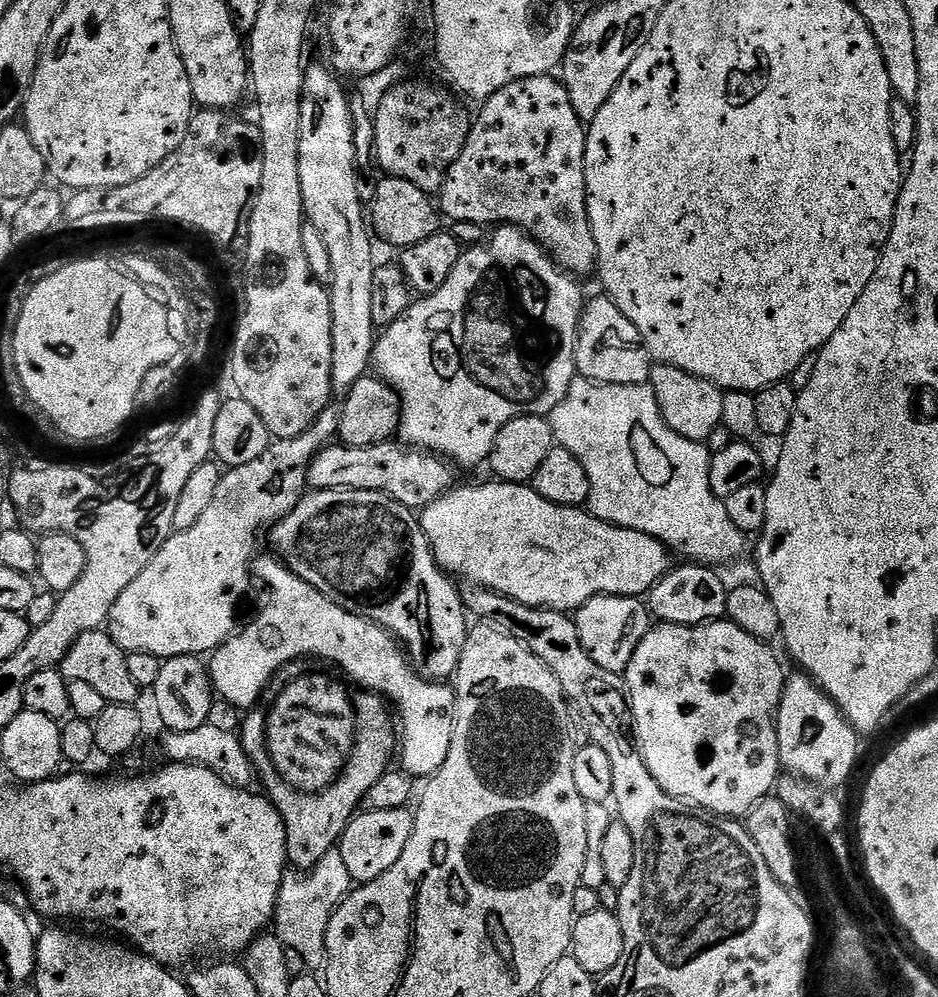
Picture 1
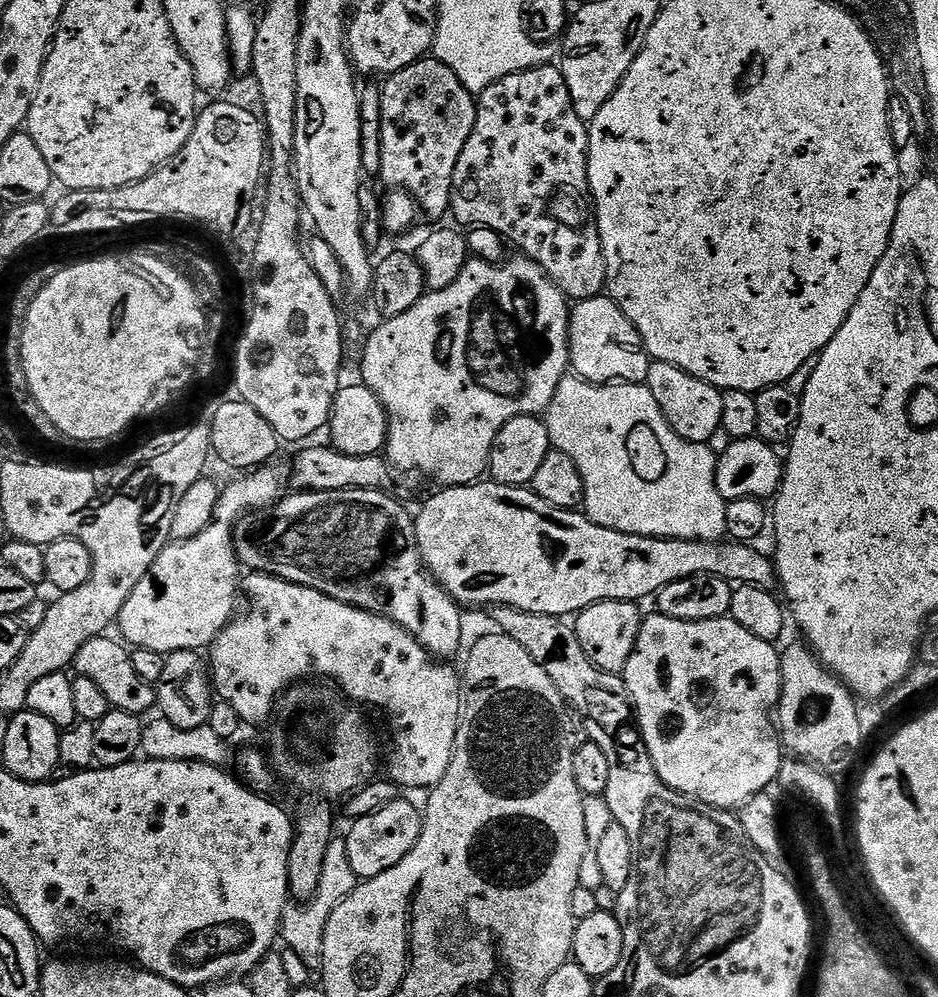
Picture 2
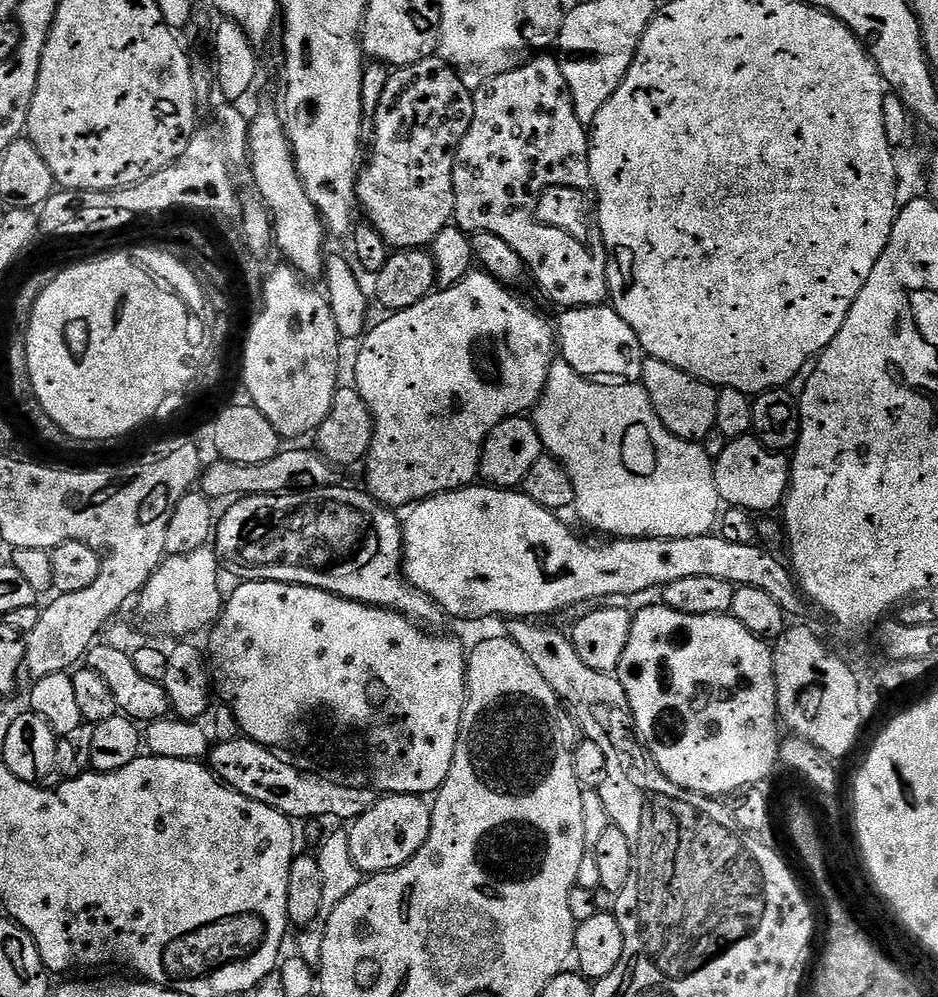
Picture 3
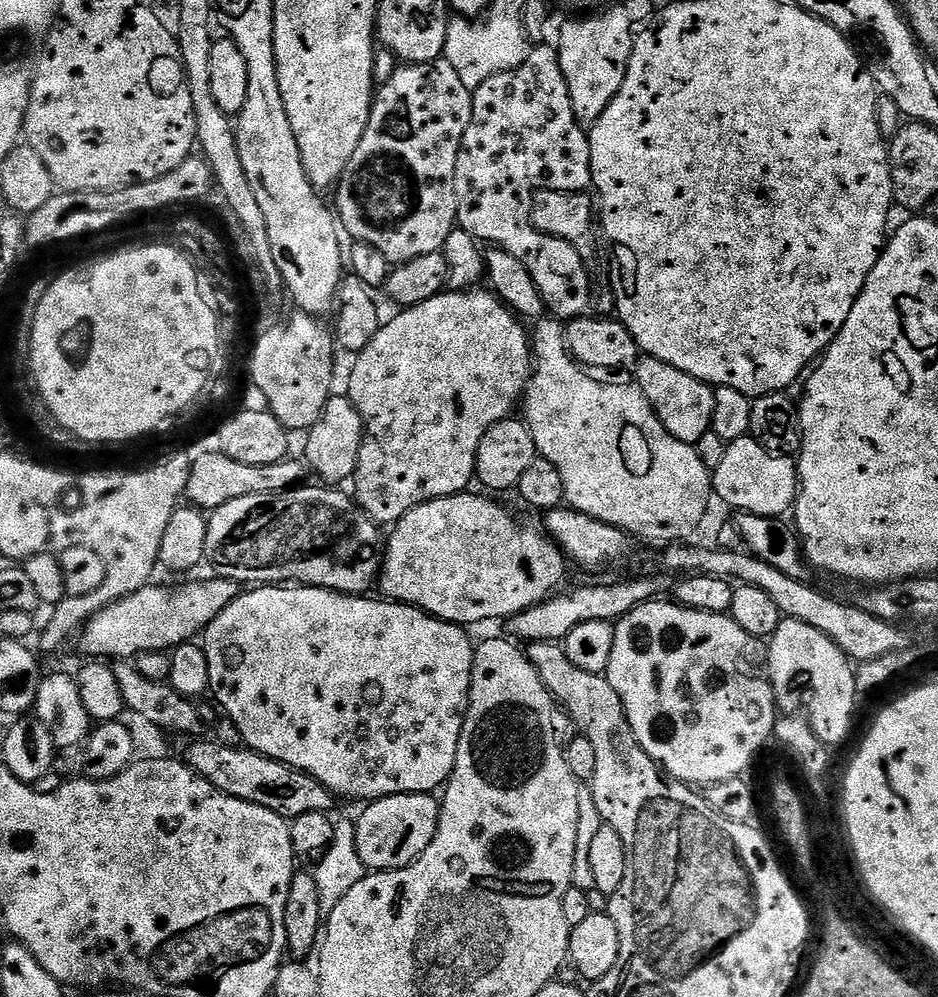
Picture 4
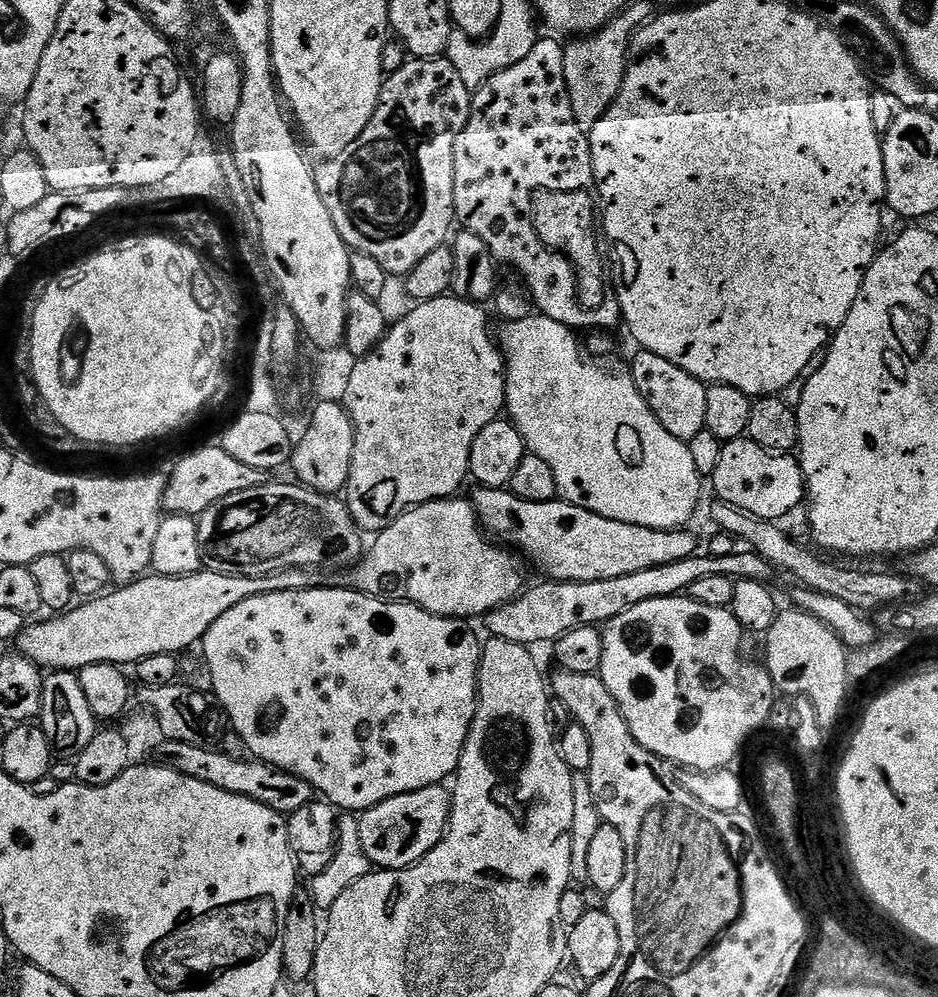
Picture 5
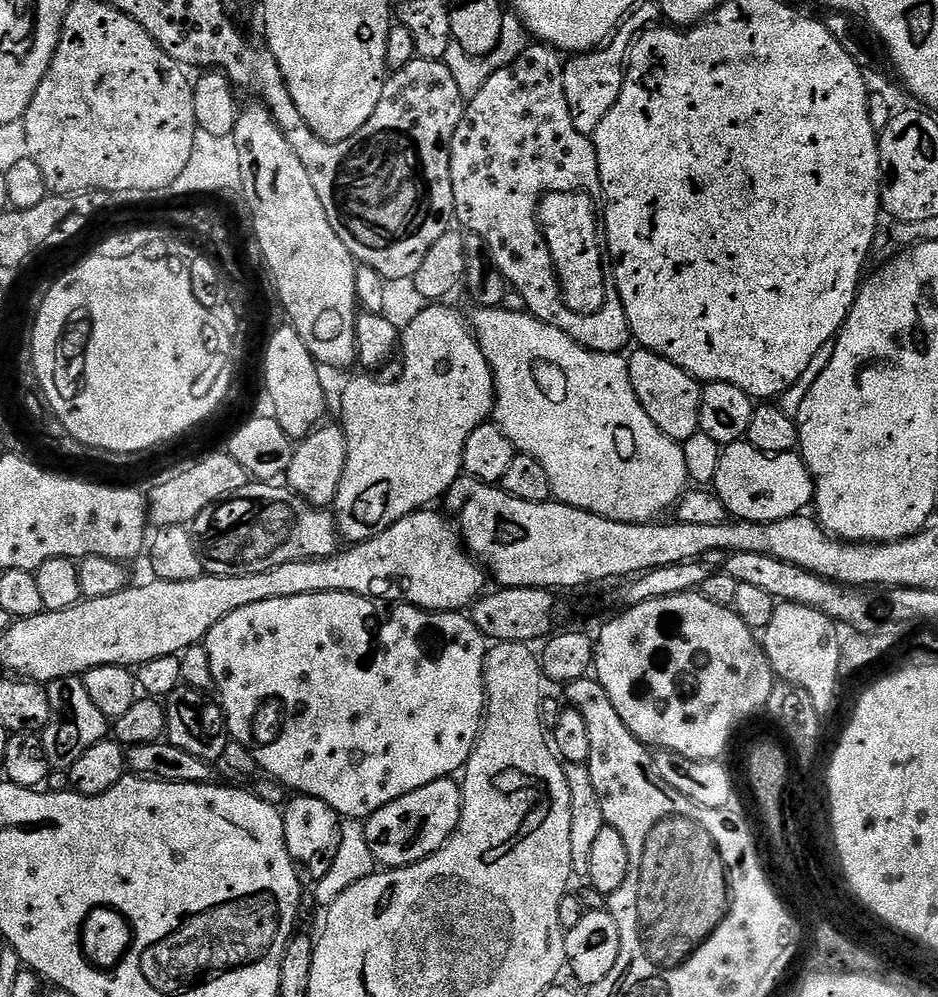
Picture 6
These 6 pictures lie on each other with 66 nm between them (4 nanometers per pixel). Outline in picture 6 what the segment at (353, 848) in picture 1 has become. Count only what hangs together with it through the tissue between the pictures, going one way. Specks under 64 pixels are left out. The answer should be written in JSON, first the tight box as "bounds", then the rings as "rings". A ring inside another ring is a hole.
{"bounds":[364,778,463,869],"rings":[[[449,778],[430,782],[430,786],[422,786],[382,806],[382,810],[368,817],[364,826],[366,842],[370,842],[370,850],[377,865],[385,869],[404,868],[435,854],[456,833],[463,801],[461,785],[455,779]]]}

